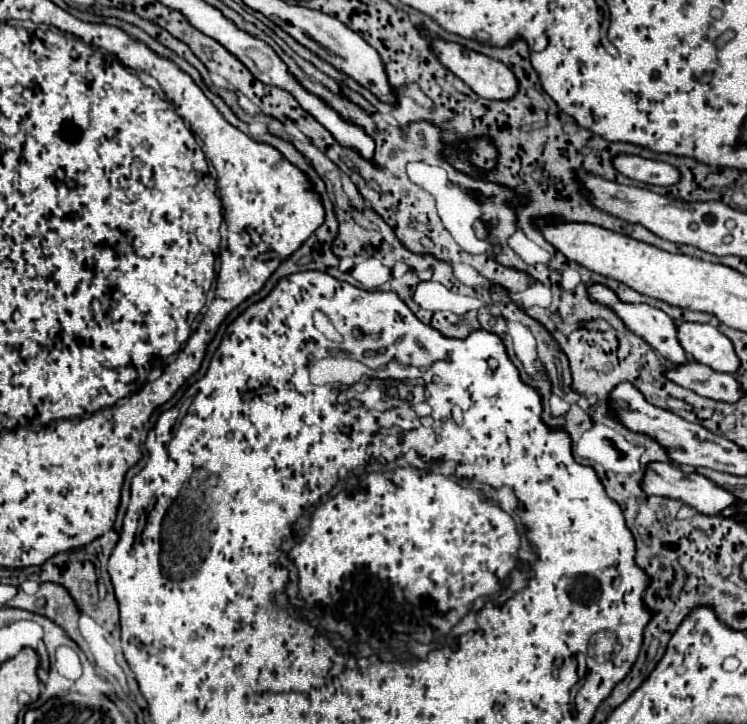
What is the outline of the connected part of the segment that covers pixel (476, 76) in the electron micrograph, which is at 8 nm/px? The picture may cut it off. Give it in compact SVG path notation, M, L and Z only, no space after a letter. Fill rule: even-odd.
M436 39L432 43L432 49L434 53L438 55L440 63L450 69L456 77L460 77L476 95L484 97L484 99L496 99L496 101L508 101L510 97L514 97L514 93L518 93L518 79L514 77L514 73L500 61L496 59L490 59L482 53L476 53L476 51L470 51L458 43L448 43L448 41L442 41L442 39Z

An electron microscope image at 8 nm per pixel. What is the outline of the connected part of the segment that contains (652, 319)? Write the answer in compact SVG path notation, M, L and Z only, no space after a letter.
M590 285L590 287L588 287L588 293L590 293L590 297L592 297L594 301L598 301L598 303L610 307L610 309L614 309L616 315L624 321L624 325L626 325L630 331L634 331L636 335L644 337L656 351L660 351L660 355L662 355L666 361L672 361L672 363L676 363L676 365L686 365L686 363L688 363L686 351L682 349L682 345L680 345L680 341L678 341L678 335L676 335L676 331L678 331L678 329L676 329L676 323L674 323L674 319L668 317L662 309L652 307L652 305L630 305L630 303L622 303L622 301L616 297L616 293L614 293L612 289L604 287L604 285Z

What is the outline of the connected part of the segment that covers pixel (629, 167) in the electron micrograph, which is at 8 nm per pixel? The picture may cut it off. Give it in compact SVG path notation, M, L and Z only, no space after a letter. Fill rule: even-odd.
M618 155L614 157L614 167L640 183L648 185L676 185L680 181L680 171L664 161L652 161L652 159L642 159L638 155Z

